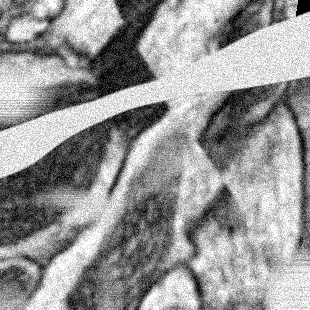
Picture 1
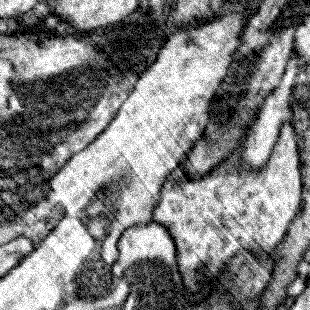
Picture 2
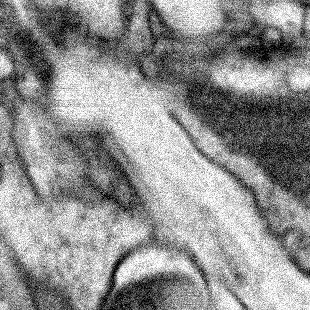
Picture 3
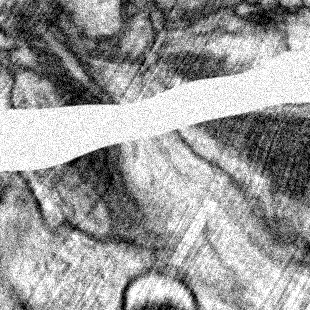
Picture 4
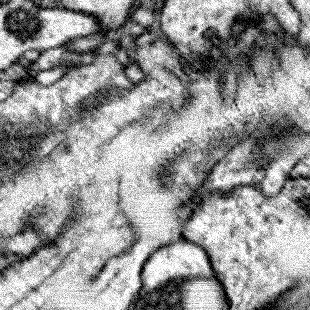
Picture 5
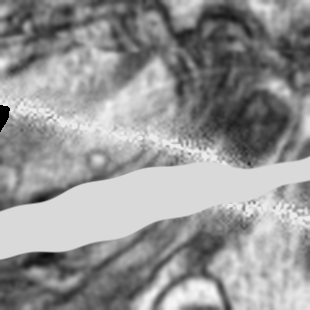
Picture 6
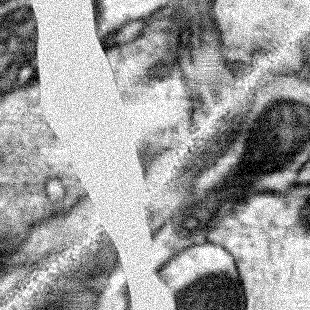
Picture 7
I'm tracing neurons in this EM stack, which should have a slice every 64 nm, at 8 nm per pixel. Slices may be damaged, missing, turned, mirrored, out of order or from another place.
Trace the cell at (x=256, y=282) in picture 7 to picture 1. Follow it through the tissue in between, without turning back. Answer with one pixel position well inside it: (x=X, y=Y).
(x=251, y=197)

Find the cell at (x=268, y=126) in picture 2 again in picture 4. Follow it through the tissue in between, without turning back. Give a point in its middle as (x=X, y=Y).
(x=64, y=196)

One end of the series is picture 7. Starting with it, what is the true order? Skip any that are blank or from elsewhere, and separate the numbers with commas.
7, 6, 5, 4, 3, 2, 1

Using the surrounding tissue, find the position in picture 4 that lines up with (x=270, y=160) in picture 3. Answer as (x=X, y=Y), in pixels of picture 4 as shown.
(x=273, y=169)

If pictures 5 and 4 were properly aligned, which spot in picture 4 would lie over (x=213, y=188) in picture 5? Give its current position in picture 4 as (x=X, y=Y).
(x=116, y=239)

